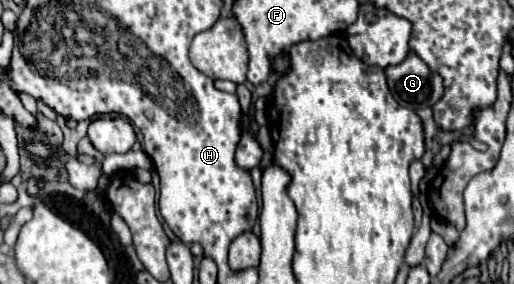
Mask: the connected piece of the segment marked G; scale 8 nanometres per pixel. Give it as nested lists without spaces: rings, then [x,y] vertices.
[[[408,54],[396,66],[388,66],[386,78],[394,100],[410,110],[430,108],[444,94],[440,74],[432,72],[416,54]]]

